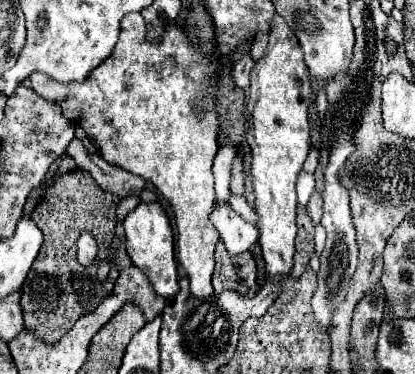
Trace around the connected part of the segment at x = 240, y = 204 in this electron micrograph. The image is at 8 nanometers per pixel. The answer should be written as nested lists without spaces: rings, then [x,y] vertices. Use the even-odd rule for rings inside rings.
[[[230,196],[230,206],[232,206],[232,210],[236,210],[246,222],[250,222],[250,224],[254,224],[256,226],[256,222],[258,222],[258,214],[248,206],[248,202],[246,202],[246,198],[242,198],[242,196]]]

